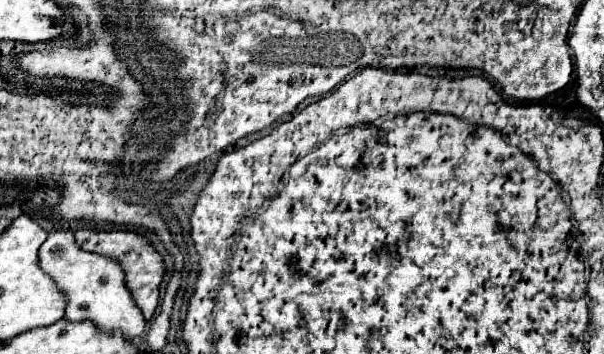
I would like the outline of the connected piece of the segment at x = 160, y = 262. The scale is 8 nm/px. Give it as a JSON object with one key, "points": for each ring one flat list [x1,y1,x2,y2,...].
{"points":[[78,229,76,231,76,241,80,243,80,247,84,247,86,251,94,251,100,255,110,255,110,257,118,257,124,271,126,271,126,283,128,289,134,295,134,301,138,303,138,307,142,307,144,317,150,321,154,311,156,311,156,303,158,303,158,295,160,295,160,283,164,279,166,267,164,267,164,257,152,247,152,243,134,233,134,231,104,231,104,229]]}

